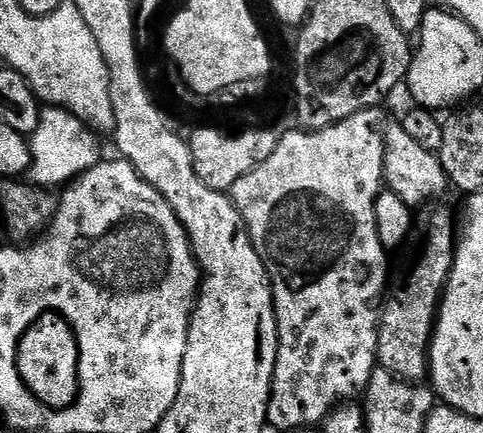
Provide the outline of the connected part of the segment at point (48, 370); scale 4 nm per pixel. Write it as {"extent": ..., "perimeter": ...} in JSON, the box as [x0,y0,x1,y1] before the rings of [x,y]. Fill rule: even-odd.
{"extent":[16,308,78,406],"perimeter":[[[44,308],[42,312],[38,312],[16,338],[16,362],[24,382],[30,388],[38,390],[38,394],[46,402],[52,402],[56,406],[70,402],[76,390],[74,382],[76,382],[78,348],[68,318],[56,308]]]}

